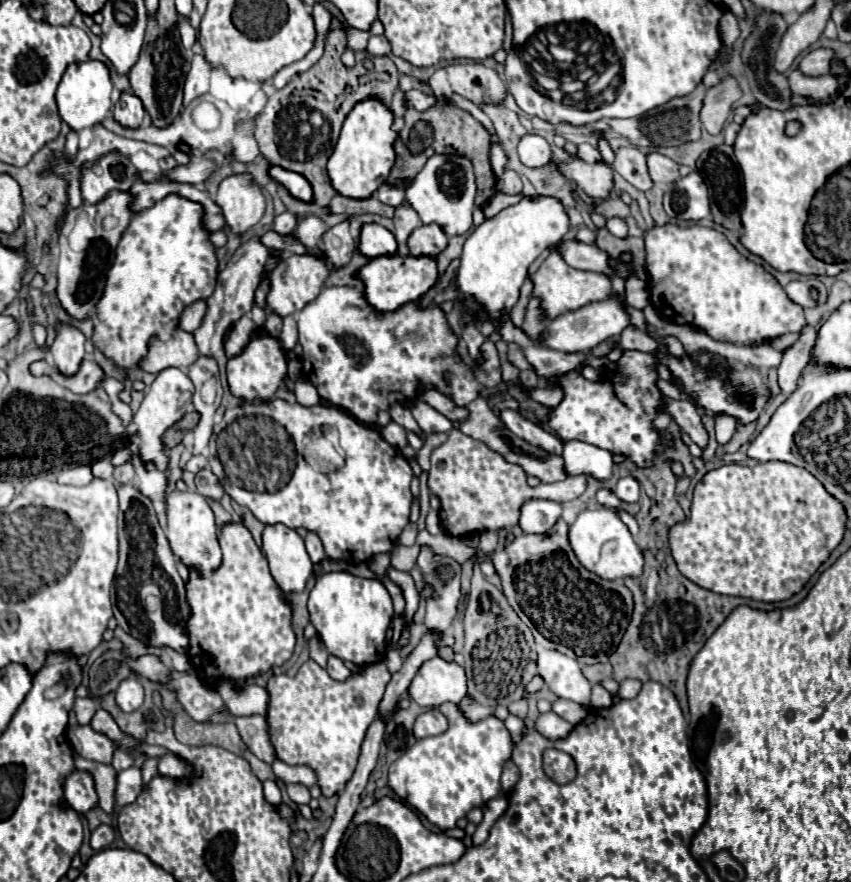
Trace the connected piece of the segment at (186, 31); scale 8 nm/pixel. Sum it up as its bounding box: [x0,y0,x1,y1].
[179,21,197,48]

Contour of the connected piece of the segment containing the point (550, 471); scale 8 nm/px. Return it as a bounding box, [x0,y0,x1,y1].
[461,396,565,482]

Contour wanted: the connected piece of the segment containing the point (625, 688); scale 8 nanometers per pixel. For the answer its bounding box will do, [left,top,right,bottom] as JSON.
[619,680,641,698]

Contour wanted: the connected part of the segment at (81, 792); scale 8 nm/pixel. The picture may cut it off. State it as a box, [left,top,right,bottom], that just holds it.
[65,770,97,814]

